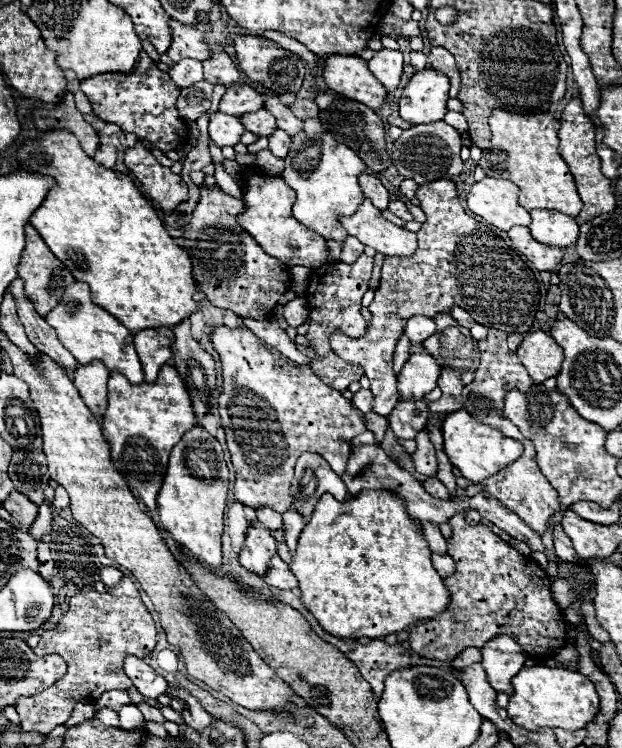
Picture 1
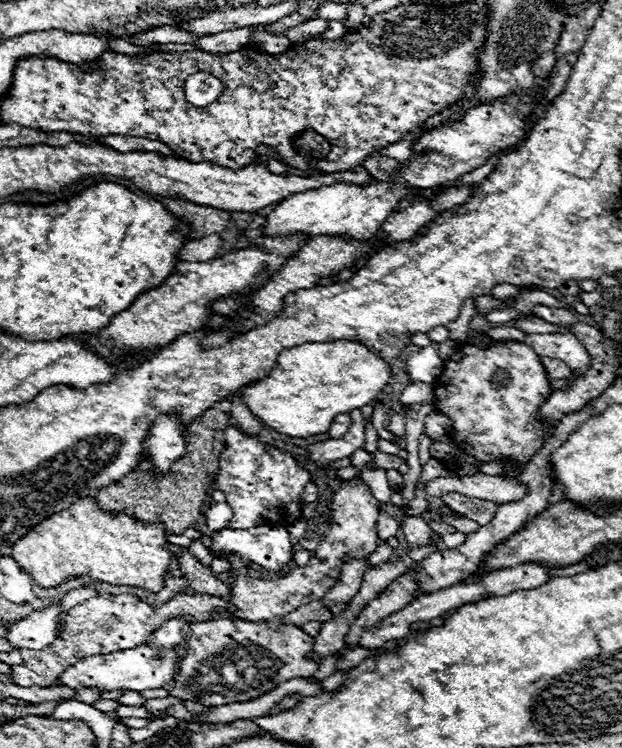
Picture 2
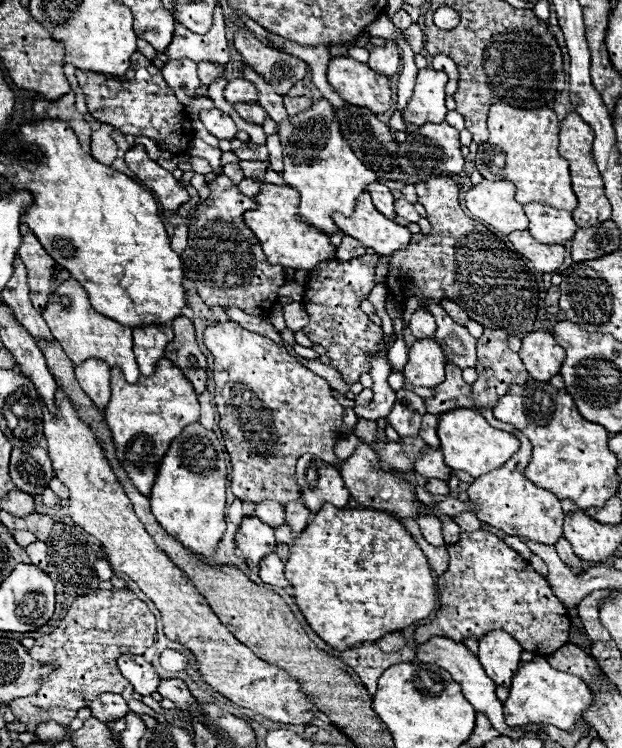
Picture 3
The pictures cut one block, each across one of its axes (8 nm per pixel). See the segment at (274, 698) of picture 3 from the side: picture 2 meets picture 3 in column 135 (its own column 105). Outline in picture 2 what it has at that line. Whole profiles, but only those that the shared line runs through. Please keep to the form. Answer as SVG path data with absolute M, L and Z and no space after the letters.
M90 496L72 504L74 506L68 510L52 514L36 524L12 546L14 560L36 580L36 584L50 588L70 576L88 574L100 582L144 586L150 592L162 588L172 558L162 524L144 524L126 512L104 514Z

